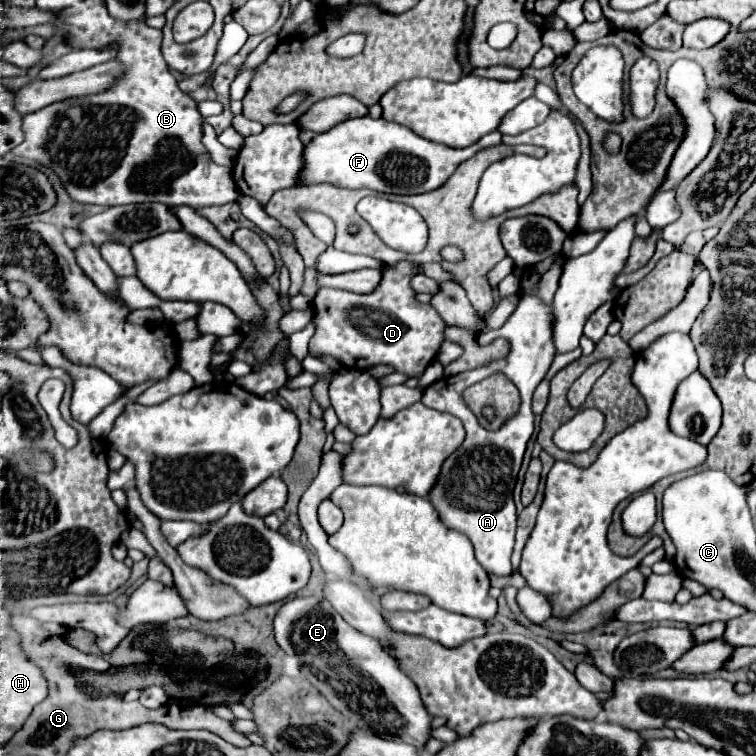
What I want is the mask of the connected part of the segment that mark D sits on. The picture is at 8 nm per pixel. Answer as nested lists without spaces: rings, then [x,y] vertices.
[[[412,262],[395,264],[391,268],[383,268],[383,280],[371,294],[355,294],[347,290],[335,290],[335,288],[319,288],[317,296],[313,300],[315,308],[315,334],[309,342],[309,354],[313,358],[331,356],[339,364],[347,368],[363,368],[369,370],[379,364],[389,364],[397,372],[417,378],[423,374],[423,370],[435,360],[435,354],[443,342],[443,330],[445,322],[429,304],[419,304],[415,300],[415,292],[409,286],[411,276],[419,272],[419,267]]]

